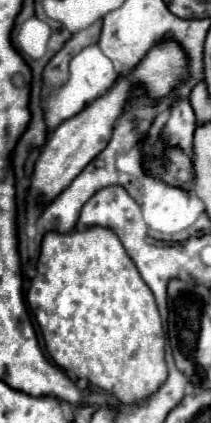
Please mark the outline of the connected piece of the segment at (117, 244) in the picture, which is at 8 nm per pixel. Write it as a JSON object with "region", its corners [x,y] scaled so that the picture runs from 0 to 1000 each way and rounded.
{"region":[[[379,539],[322,553],[227,548],[199,567],[171,638],[180,648],[133,686],[133,723],[199,775],[227,837],[294,875],[351,894],[408,894],[427,908],[531,931],[569,960],[682,950],[787,903],[787,790],[730,695],[597,600],[569,563],[521,539]]]}

